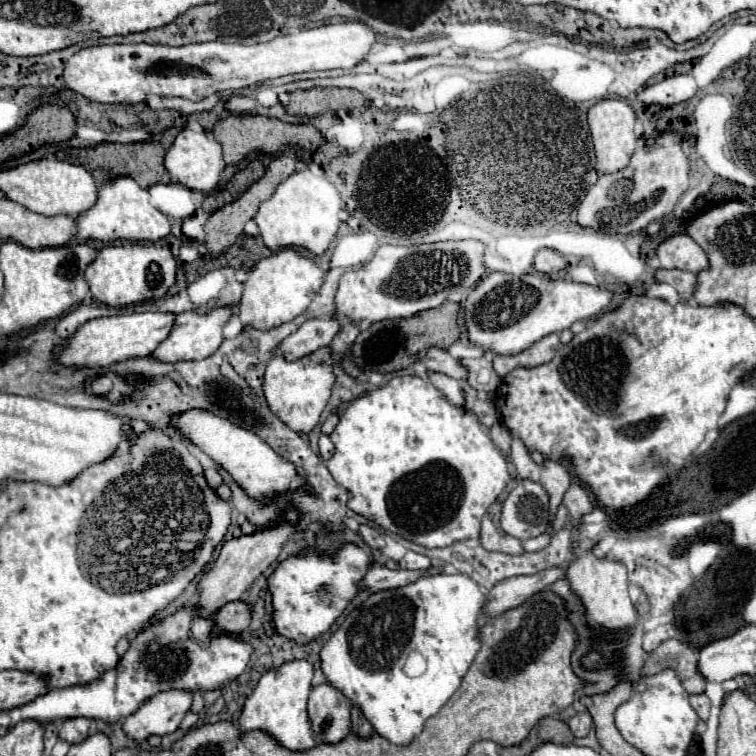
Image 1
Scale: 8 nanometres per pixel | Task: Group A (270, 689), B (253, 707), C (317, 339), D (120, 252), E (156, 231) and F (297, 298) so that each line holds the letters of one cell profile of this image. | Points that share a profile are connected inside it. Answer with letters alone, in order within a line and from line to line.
A B
C
D
E
F

